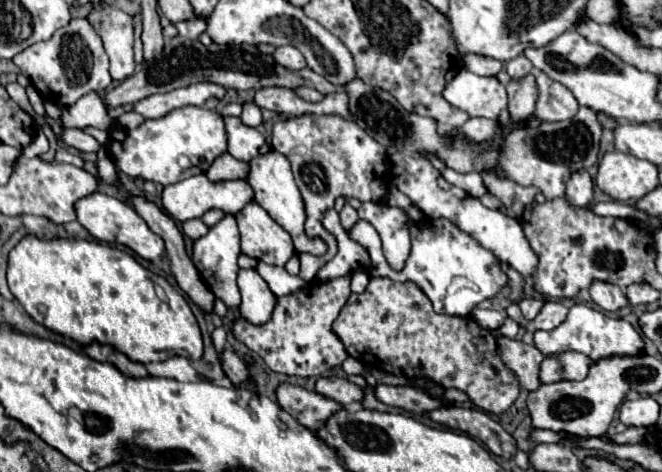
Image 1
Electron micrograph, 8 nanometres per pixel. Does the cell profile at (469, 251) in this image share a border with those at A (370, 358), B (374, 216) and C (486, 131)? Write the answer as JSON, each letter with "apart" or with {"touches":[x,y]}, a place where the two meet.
{"A":{"touches":[423,293]},"B":{"touches":[383,248]},"C":"apart"}

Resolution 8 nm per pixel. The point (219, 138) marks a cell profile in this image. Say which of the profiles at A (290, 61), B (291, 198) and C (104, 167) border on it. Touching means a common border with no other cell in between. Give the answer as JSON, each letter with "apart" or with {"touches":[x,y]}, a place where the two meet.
{"A":"apart","B":"apart","C":{"touches":[112,158]}}

